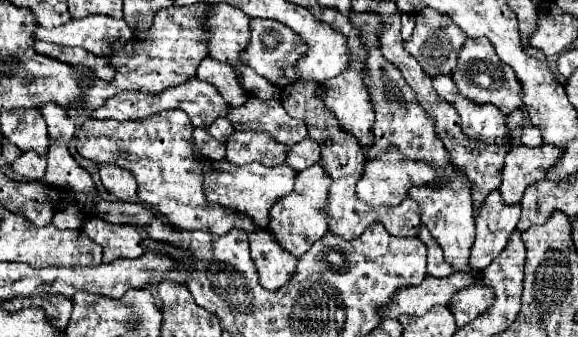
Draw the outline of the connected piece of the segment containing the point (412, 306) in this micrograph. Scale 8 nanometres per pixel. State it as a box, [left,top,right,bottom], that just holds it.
[380,274,472,318]

